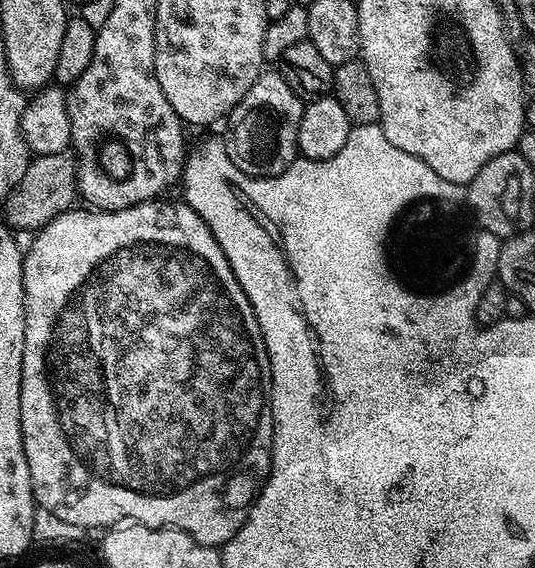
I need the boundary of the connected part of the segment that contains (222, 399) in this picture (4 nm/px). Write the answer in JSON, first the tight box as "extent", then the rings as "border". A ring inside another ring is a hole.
{"extent":[21,200,273,547],"border":[[[152,200],[150,202],[138,202],[124,210],[114,212],[100,212],[94,208],[72,208],[61,216],[57,216],[50,224],[43,227],[34,235],[31,247],[26,247],[23,256],[23,303],[25,304],[25,352],[21,364],[21,436],[25,448],[25,460],[29,464],[29,476],[31,477],[31,491],[35,494],[36,503],[42,509],[53,512],[65,524],[77,524],[86,528],[103,526],[111,528],[116,524],[123,524],[130,520],[141,526],[158,526],[160,528],[174,528],[190,534],[193,540],[197,540],[203,546],[222,547],[245,524],[247,513],[259,497],[263,483],[267,475],[271,473],[271,437],[273,436],[273,416],[271,415],[271,365],[267,349],[261,336],[261,328],[257,324],[257,316],[253,316],[253,308],[241,288],[237,284],[237,276],[233,276],[233,268],[229,268],[229,260],[225,260],[225,252],[217,244],[213,232],[189,208],[182,200],[176,202],[163,202],[164,200]]]}

